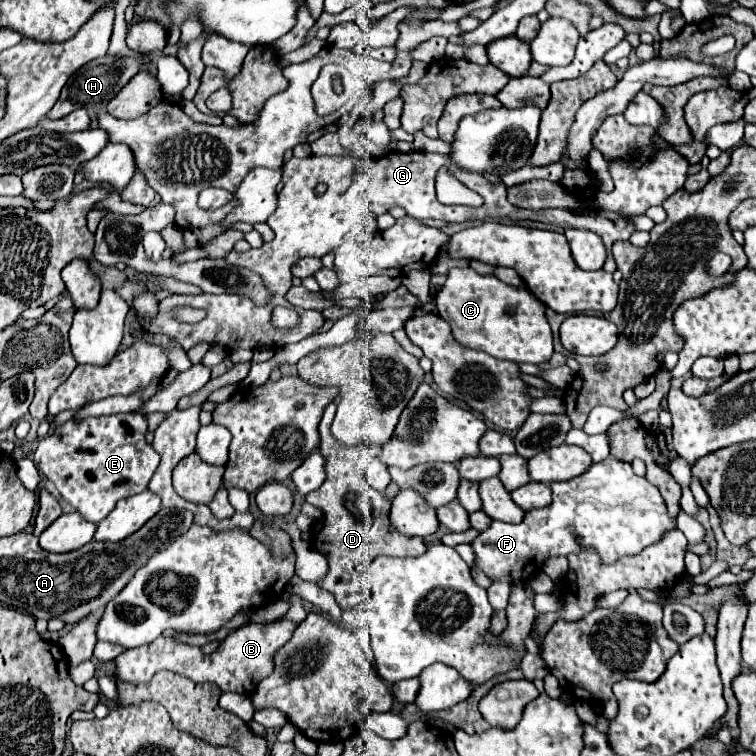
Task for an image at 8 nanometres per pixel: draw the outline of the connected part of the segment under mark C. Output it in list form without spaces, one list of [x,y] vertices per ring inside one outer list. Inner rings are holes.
[[[452,268],[446,284],[436,292],[436,308],[452,326],[460,344],[488,352],[494,358],[540,366],[546,364],[554,352],[544,304],[540,304],[526,288],[504,284],[494,274],[482,276],[472,268]]]

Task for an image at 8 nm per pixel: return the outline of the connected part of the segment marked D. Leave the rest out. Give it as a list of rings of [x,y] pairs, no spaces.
[[[332,402],[332,404],[328,404],[324,408],[324,416],[320,420],[320,450],[324,452],[324,458],[328,458],[326,480],[324,480],[324,484],[318,490],[306,494],[306,502],[310,502],[310,504],[314,504],[314,506],[324,510],[324,516],[320,520],[316,520],[316,524],[312,526],[310,546],[328,558],[330,570],[324,576],[320,586],[324,590],[332,592],[336,596],[336,602],[342,608],[339,625],[352,633],[357,633],[358,622],[356,622],[354,608],[370,596],[370,592],[368,592],[370,588],[368,588],[368,580],[366,580],[366,570],[368,570],[370,562],[376,556],[420,556],[420,554],[426,552],[426,544],[424,544],[422,538],[408,538],[408,536],[396,532],[396,528],[390,524],[390,506],[392,506],[390,500],[384,494],[376,492],[372,486],[368,486],[366,478],[364,478],[364,468],[370,462],[372,464],[372,460],[376,456],[380,456],[380,446],[374,444],[374,442],[362,442],[358,446],[344,446],[344,444],[336,442],[334,436],[330,434],[330,426],[332,426],[334,414],[336,414],[336,404]]]

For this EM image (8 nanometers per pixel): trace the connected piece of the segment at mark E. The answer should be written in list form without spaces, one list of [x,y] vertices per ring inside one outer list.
[[[140,412],[82,420],[72,418],[38,440],[34,462],[42,476],[54,482],[68,504],[72,504],[86,520],[98,524],[114,510],[118,500],[148,488],[148,482],[160,464],[160,456],[146,442],[146,432],[148,422]]]

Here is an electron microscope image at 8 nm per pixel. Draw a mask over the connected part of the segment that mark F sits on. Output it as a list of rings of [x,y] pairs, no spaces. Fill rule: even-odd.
[[[614,456],[592,464],[592,468],[568,482],[552,484],[554,504],[526,512],[520,524],[492,522],[474,542],[476,568],[492,578],[490,604],[494,610],[504,610],[512,584],[530,580],[532,572],[540,570],[550,556],[568,556],[580,548],[598,550],[604,564],[612,564],[626,554],[642,552],[646,546],[656,544],[670,530],[676,530],[676,520],[668,514],[666,502],[658,488],[646,478],[632,472],[628,462]]]

